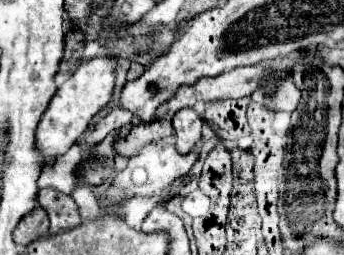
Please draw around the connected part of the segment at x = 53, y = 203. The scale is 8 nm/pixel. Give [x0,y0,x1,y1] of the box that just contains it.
[37,187,81,235]

